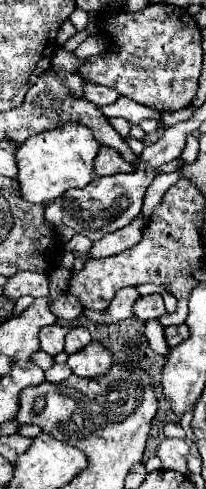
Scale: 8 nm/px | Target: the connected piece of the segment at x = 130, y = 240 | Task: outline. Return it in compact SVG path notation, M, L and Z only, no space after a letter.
M138 216L136 220L132 220L132 224L128 224L128 228L112 232L100 238L98 242L94 242L94 246L90 248L90 258L108 258L132 248L134 244L140 242L142 228L144 228L144 220L142 216Z

